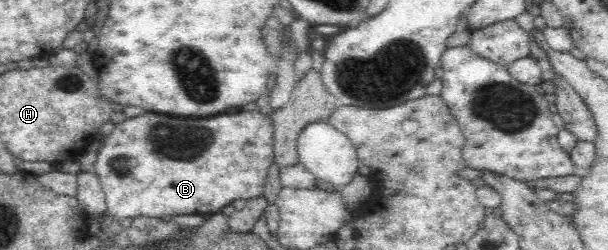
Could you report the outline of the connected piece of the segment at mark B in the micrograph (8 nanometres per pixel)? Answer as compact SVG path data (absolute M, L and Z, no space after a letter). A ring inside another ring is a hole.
M259 110L252 112L240 112L238 114L218 114L212 118L174 118L174 115L162 116L160 113L148 112L136 116L128 117L123 121L116 123L114 130L110 131L104 138L103 145L97 152L97 161L95 162L95 173L99 176L102 190L105 194L105 201L107 202L107 212L116 216L116 218L136 218L139 216L158 217L162 216L172 217L177 214L199 214L208 215L211 213L218 213L221 208L228 206L230 202L238 200L248 200L248 198L256 198L264 192L264 180L266 180L266 172L268 167L272 164L272 159L275 158L273 153L274 127L272 127L273 119L264 116Z

